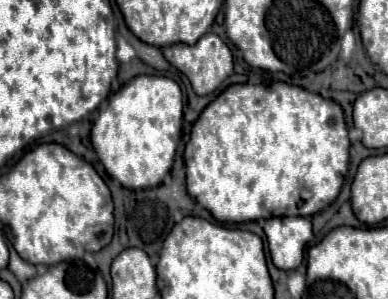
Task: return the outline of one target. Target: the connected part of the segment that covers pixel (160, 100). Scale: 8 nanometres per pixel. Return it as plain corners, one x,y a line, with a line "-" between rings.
139,74
119,92
112,93
108,106
98,115
91,142
107,174
125,188
141,190
163,182
173,166
183,124
183,94
175,80
167,76

